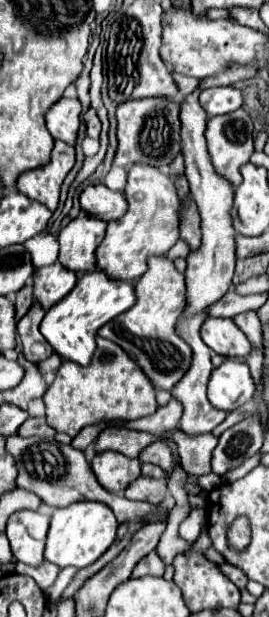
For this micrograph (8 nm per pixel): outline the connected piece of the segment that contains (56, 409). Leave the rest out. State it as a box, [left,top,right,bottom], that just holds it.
[44,337,158,437]

